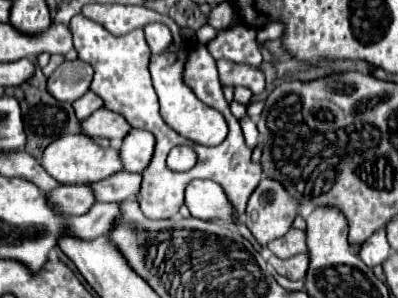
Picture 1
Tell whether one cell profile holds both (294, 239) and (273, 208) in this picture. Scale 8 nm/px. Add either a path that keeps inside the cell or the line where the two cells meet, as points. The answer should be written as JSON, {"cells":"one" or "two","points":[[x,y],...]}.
{"cells":"two","points":[[266,250],[268,248],[268,245],[272,241],[275,241],[276,239],[283,237],[292,228]]}

